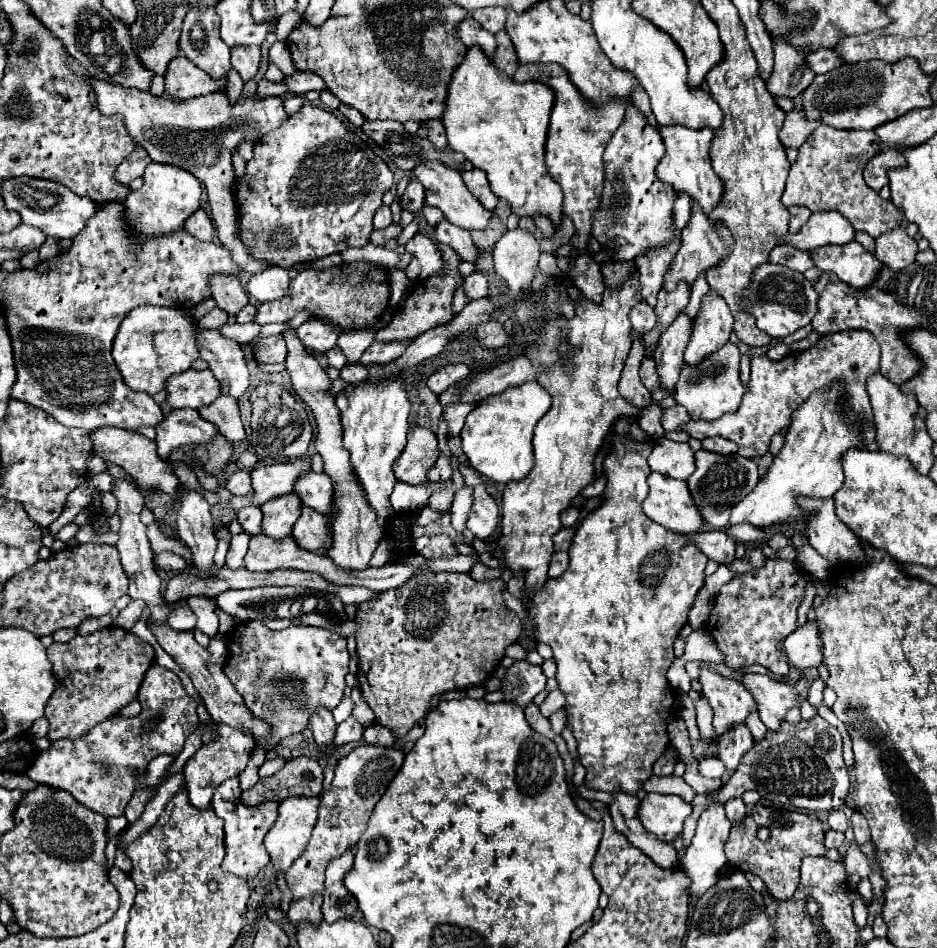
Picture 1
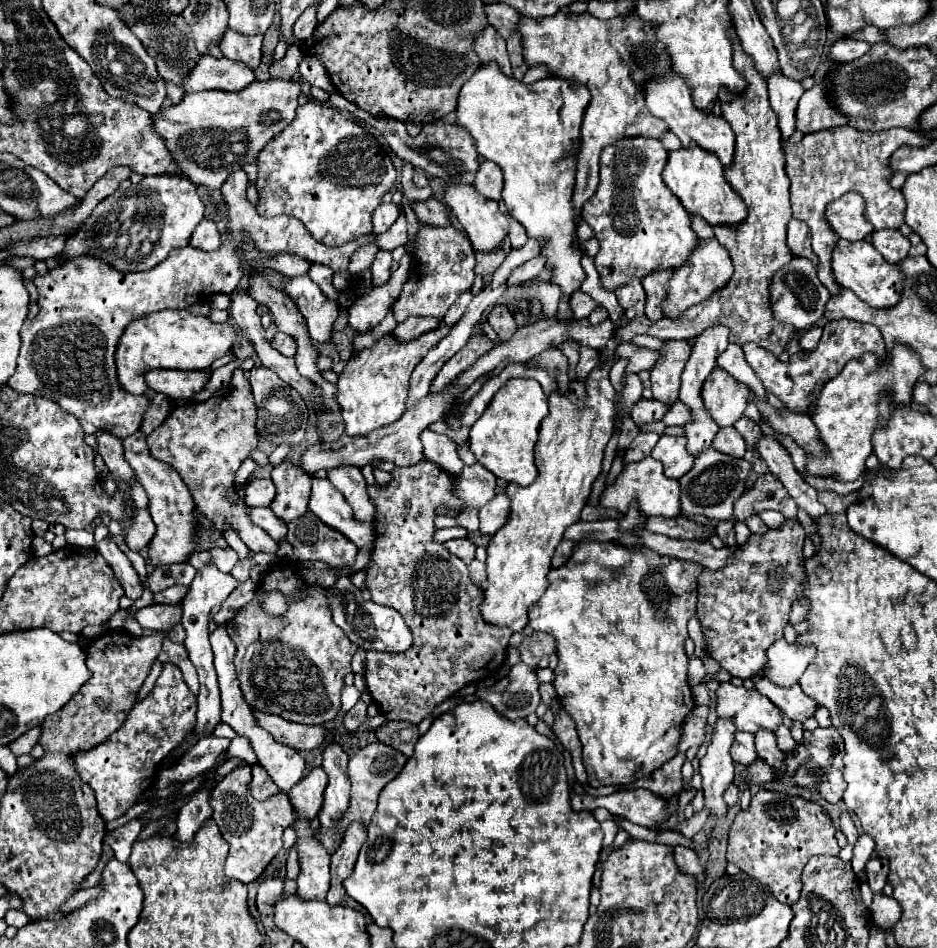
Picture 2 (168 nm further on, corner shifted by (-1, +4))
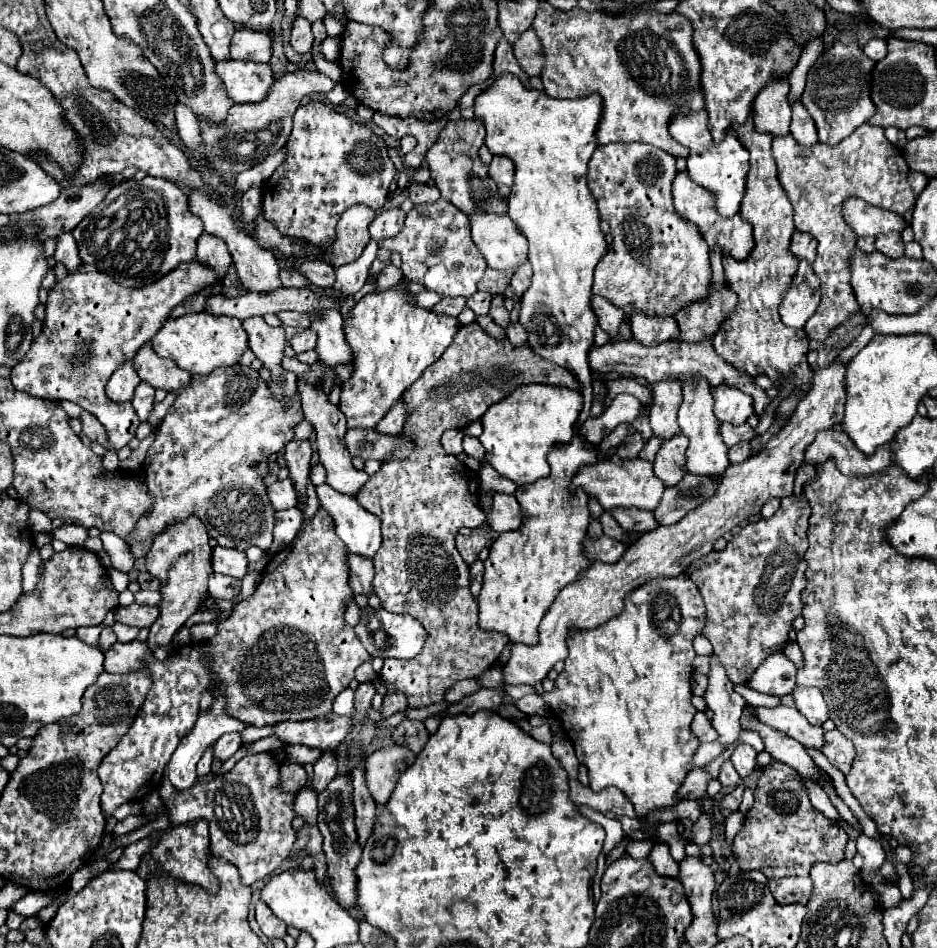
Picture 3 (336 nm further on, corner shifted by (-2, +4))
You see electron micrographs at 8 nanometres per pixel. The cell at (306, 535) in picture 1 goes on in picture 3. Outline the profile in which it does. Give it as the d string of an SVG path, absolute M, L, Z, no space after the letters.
M348 554L348 566L350 566L350 586L354 594L372 594L372 580L374 580L374 566L370 560L362 556Z

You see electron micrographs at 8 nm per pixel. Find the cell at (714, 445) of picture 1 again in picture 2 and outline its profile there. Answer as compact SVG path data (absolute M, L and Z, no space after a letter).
M721 428L717 432L717 438L713 440L713 448L723 454L735 456L735 458L743 458L745 450L747 450L745 440L739 436L739 432L735 428Z

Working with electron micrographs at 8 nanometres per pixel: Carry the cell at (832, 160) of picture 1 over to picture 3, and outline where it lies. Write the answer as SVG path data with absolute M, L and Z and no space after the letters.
M862 124L838 146L828 146L819 141L806 150L792 136L774 138L772 154L778 166L778 180L794 208L796 230L808 232L818 240L818 256L812 268L820 278L822 300L804 330L808 338L824 342L840 324L860 312L850 286L850 254L856 248L858 236L842 218L842 204L846 198L854 196L882 210L904 216L916 200L908 184L910 170L902 152L884 136L884 128L872 124Z

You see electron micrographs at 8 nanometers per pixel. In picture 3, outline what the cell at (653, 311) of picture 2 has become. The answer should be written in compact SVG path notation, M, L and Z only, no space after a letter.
M632 314L630 326L636 342L644 346L656 346L658 342L668 342L678 338L678 326L674 318L648 318L644 314Z

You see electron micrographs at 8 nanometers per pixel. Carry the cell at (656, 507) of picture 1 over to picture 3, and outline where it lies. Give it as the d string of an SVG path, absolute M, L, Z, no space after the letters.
M612 454L608 460L600 460L596 464L580 466L576 478L572 480L572 492L576 488L586 490L590 498L596 498L604 510L612 508L640 508L640 510L654 510L662 498L664 484L654 476L652 464L640 458L622 460L618 454Z

